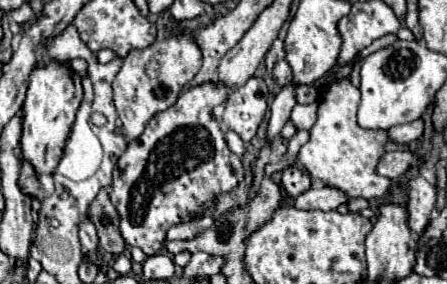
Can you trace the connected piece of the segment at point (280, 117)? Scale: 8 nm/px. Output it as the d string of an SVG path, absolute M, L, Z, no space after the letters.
M283 87L281 93L275 97L273 105L271 105L271 119L269 119L269 139L277 139L285 121L289 119L291 115L291 109L295 107L295 97L293 97L293 91L291 87Z

